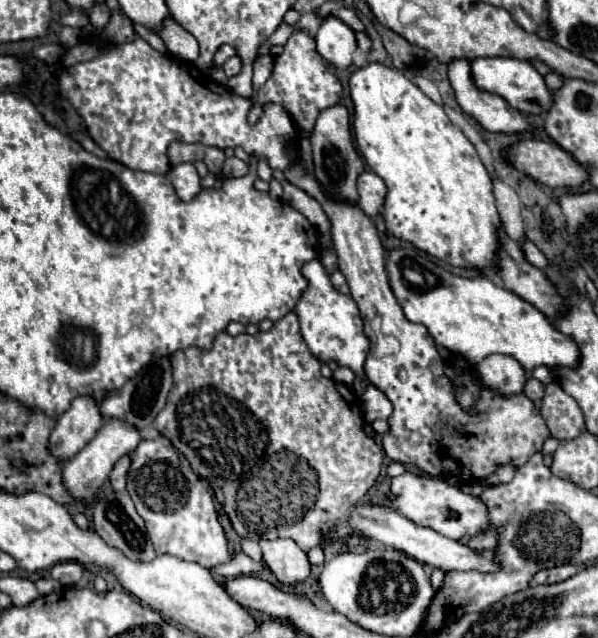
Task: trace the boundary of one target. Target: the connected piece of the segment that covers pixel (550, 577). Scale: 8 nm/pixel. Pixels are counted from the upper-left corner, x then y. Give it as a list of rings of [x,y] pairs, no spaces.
[[[560,565],[560,567],[554,567],[554,569],[538,571],[532,581],[538,583],[538,585],[552,585],[552,583],[566,581],[568,577],[572,577],[576,573],[578,573],[578,567],[574,567],[574,565]]]

